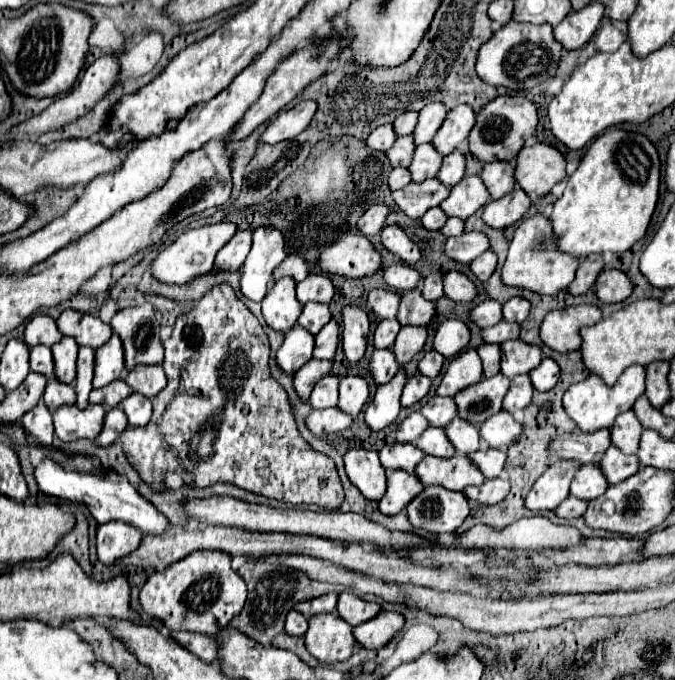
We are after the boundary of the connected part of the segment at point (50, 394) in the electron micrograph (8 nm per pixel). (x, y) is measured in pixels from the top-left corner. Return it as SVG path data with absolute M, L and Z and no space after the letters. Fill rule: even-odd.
M51 379L43 393L43 401L51 411L55 411L57 407L61 407L65 403L75 403L75 387L67 385L63 381L59 383L57 379Z

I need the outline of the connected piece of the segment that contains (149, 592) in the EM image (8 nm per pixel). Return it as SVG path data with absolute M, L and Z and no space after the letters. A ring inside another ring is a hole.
M197 551L191 553L189 557L183 557L181 561L169 565L165 571L155 571L143 585L141 593L139 593L139 601L143 611L149 617L161 619L165 623L165 627L169 627L171 631L197 631L197 633L207 633L207 635L215 635L217 633L217 625L225 627L229 625L229 621L241 613L243 605L247 599L247 585L241 579L241 575L237 571L231 569L231 555L225 551Z

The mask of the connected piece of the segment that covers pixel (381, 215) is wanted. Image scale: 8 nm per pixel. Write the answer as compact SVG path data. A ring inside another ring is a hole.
M375 203L375 205L371 205L371 207L363 213L363 217L357 221L359 231L361 231L363 235L367 235L367 237L379 233L379 231L383 229L383 225L385 225L385 219L387 219L389 211L391 211L391 207L385 205L385 203Z

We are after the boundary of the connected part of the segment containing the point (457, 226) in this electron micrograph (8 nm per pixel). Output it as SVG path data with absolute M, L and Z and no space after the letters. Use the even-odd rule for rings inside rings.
M449 217L449 221L443 225L443 235L451 237L451 235L461 235L465 231L465 221L459 217Z

